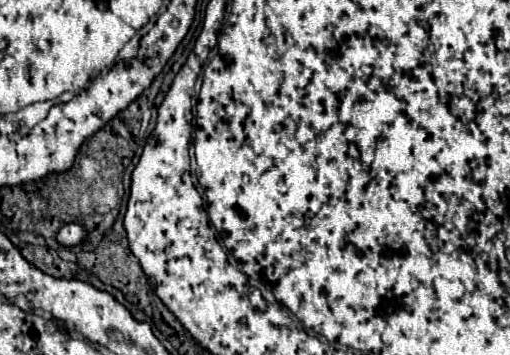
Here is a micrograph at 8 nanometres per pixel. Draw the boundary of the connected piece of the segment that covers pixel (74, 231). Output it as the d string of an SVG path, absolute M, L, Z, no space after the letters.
M71 223L71 225L65 225L59 235L57 235L57 241L65 247L73 247L77 243L81 243L85 239L85 229L77 223Z

